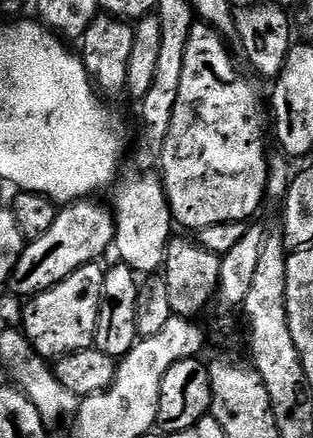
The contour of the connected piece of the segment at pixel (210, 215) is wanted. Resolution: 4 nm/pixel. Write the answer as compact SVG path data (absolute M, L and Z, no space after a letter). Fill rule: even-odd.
M201 21L195 22L192 33L188 37L188 49L184 49L184 70L180 76L180 97L176 97L176 109L172 109L172 125L168 125L168 137L166 144L162 146L160 160L160 178L162 188L166 191L166 200L170 206L170 214L173 222L182 227L187 227L191 233L197 233L212 225L224 225L225 223L246 223L258 211L258 206L266 199L266 179L270 176L268 162L268 150L266 151L266 135L268 139L268 115L262 112L262 95L258 87L246 75L238 72L230 51L226 48L227 40L219 35L213 27Z

